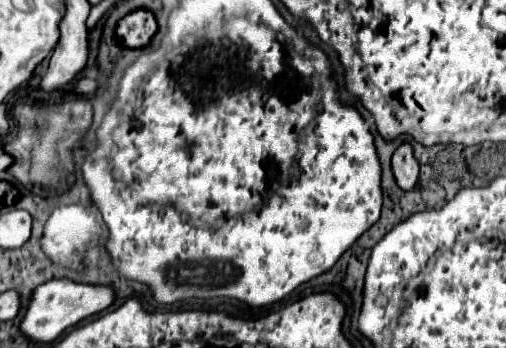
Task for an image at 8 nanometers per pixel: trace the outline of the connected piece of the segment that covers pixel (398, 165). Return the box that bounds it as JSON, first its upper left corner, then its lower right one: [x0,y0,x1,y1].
[393,144,419,192]

